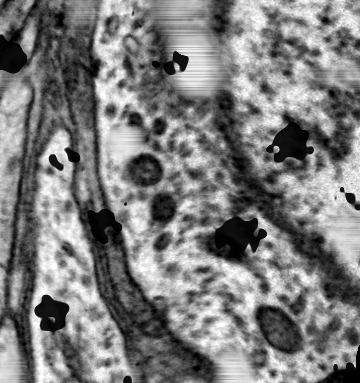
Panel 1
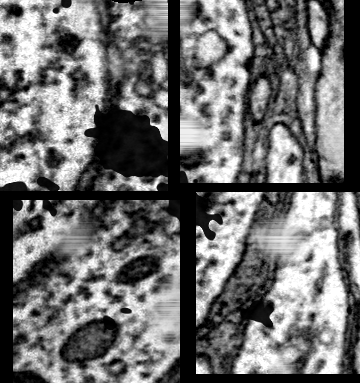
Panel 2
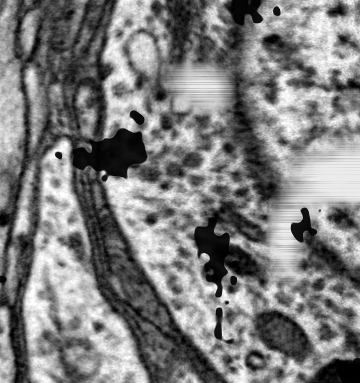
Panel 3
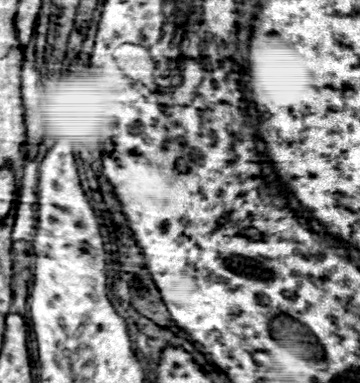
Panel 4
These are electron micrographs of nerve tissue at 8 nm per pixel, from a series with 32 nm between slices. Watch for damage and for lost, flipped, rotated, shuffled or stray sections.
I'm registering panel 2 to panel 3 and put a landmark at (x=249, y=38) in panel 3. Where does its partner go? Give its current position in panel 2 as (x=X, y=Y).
(x=90, y=36)

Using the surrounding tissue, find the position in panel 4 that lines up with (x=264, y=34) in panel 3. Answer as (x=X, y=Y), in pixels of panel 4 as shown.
(x=265, y=27)

